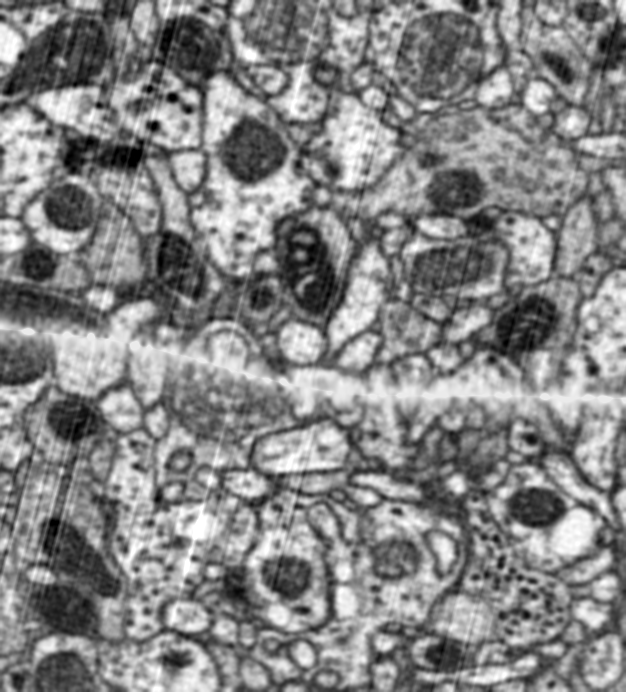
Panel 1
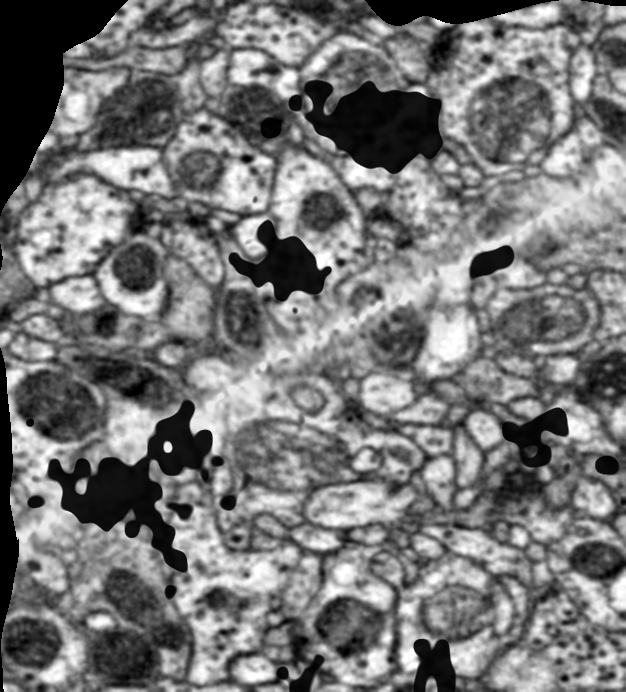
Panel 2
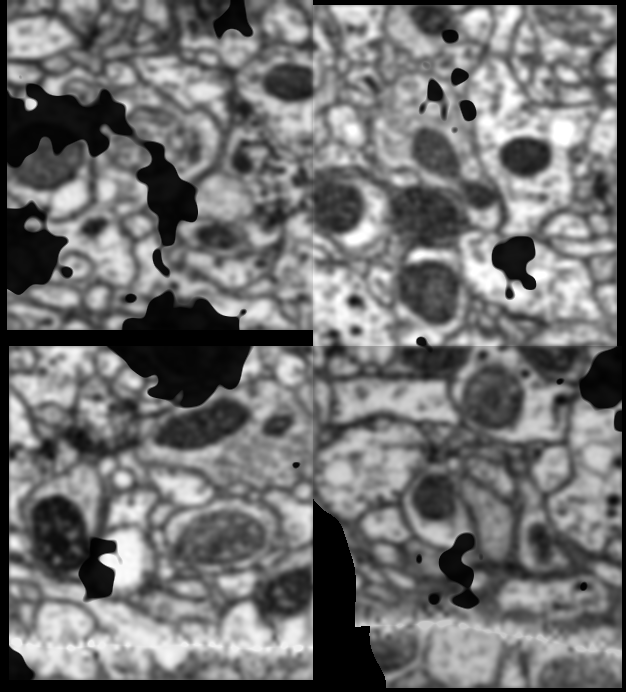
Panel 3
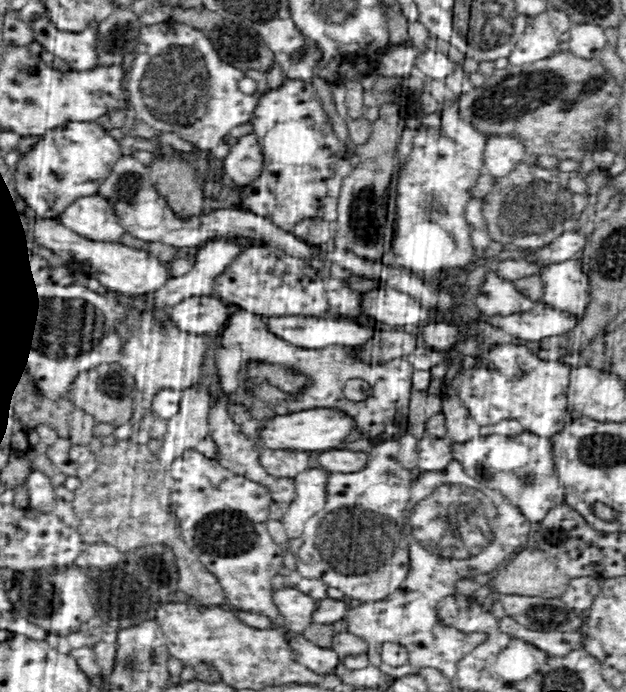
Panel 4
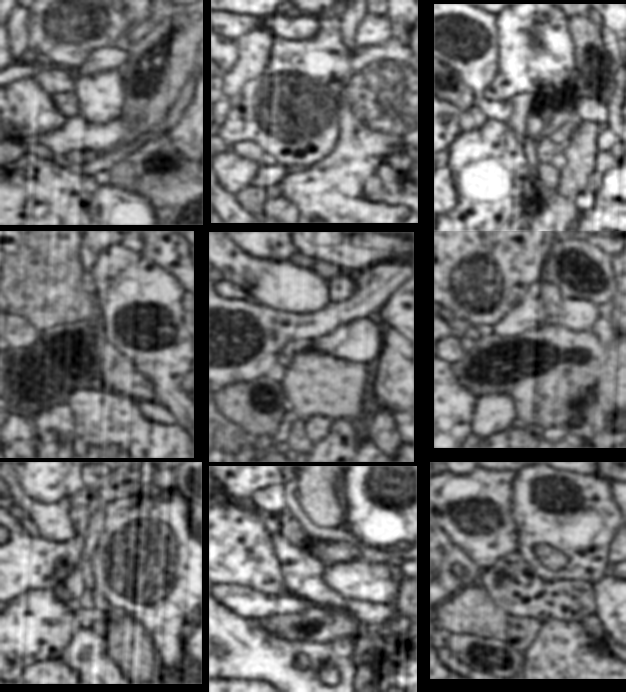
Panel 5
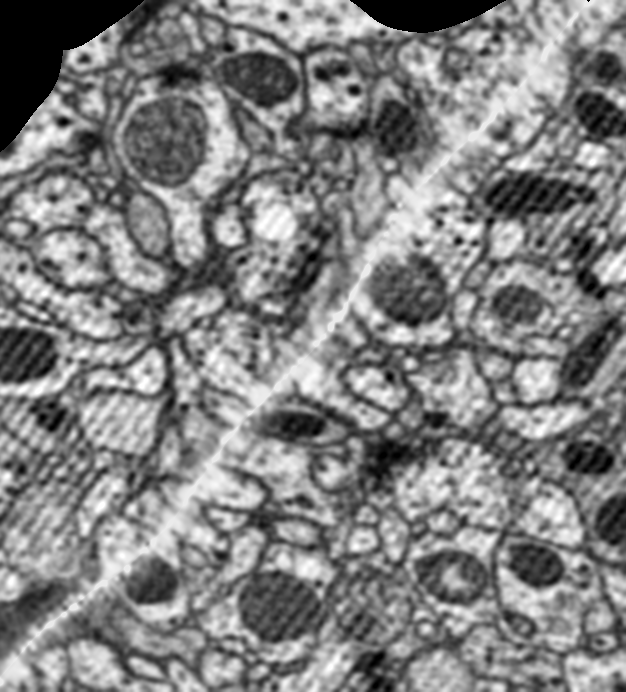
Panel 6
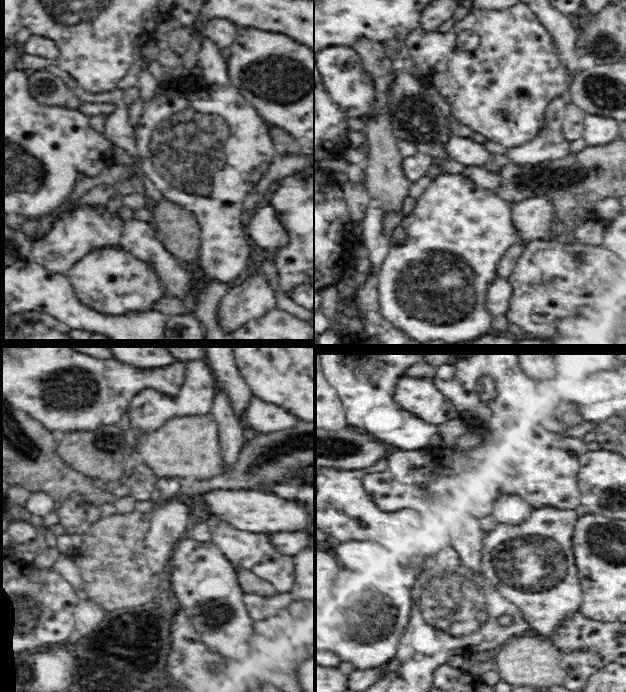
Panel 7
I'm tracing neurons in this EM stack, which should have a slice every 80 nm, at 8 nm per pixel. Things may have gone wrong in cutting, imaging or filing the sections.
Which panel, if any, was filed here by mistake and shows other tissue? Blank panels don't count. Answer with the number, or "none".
none

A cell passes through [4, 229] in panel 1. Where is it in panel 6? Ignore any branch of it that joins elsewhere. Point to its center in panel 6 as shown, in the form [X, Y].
[73, 260]

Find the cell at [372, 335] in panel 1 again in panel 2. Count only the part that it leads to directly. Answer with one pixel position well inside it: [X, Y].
[429, 411]

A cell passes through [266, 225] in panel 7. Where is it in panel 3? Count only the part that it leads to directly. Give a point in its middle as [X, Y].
[551, 470]

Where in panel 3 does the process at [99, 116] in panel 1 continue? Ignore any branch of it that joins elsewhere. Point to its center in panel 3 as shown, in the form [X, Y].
[360, 399]

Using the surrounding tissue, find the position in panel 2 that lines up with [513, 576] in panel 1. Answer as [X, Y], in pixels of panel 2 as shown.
[572, 630]

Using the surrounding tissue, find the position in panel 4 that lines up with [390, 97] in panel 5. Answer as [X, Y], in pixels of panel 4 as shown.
[456, 523]

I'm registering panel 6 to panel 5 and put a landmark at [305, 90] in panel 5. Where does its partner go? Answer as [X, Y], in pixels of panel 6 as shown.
[288, 591]

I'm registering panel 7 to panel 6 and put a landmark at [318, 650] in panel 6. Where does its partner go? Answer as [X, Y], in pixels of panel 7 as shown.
[404, 653]

